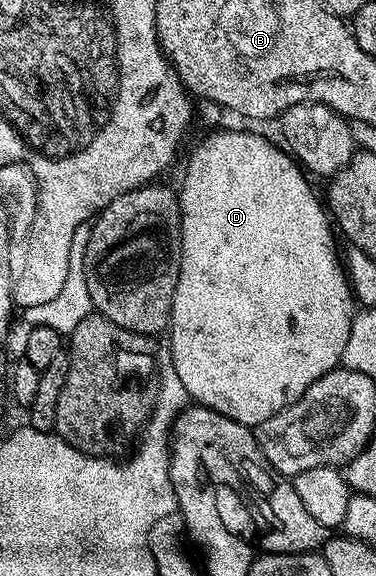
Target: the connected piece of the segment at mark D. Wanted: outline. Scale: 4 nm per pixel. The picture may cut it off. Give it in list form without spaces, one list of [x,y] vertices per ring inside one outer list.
[[[223,128],[220,132],[211,132],[192,150],[191,157],[187,160],[187,169],[183,172],[183,185],[178,185],[177,188],[181,214],[181,262],[169,325],[173,363],[182,385],[196,405],[217,410],[217,414],[225,414],[225,418],[233,418],[233,422],[248,426],[258,426],[273,418],[273,414],[297,402],[297,398],[301,398],[301,394],[305,394],[305,390],[309,390],[309,386],[313,386],[317,378],[340,367],[345,342],[349,338],[351,318],[357,308],[340,253],[339,256],[335,253],[336,233],[333,231],[328,209],[320,197],[319,200],[315,197],[304,169],[276,144],[255,132],[242,132],[239,128]]]

